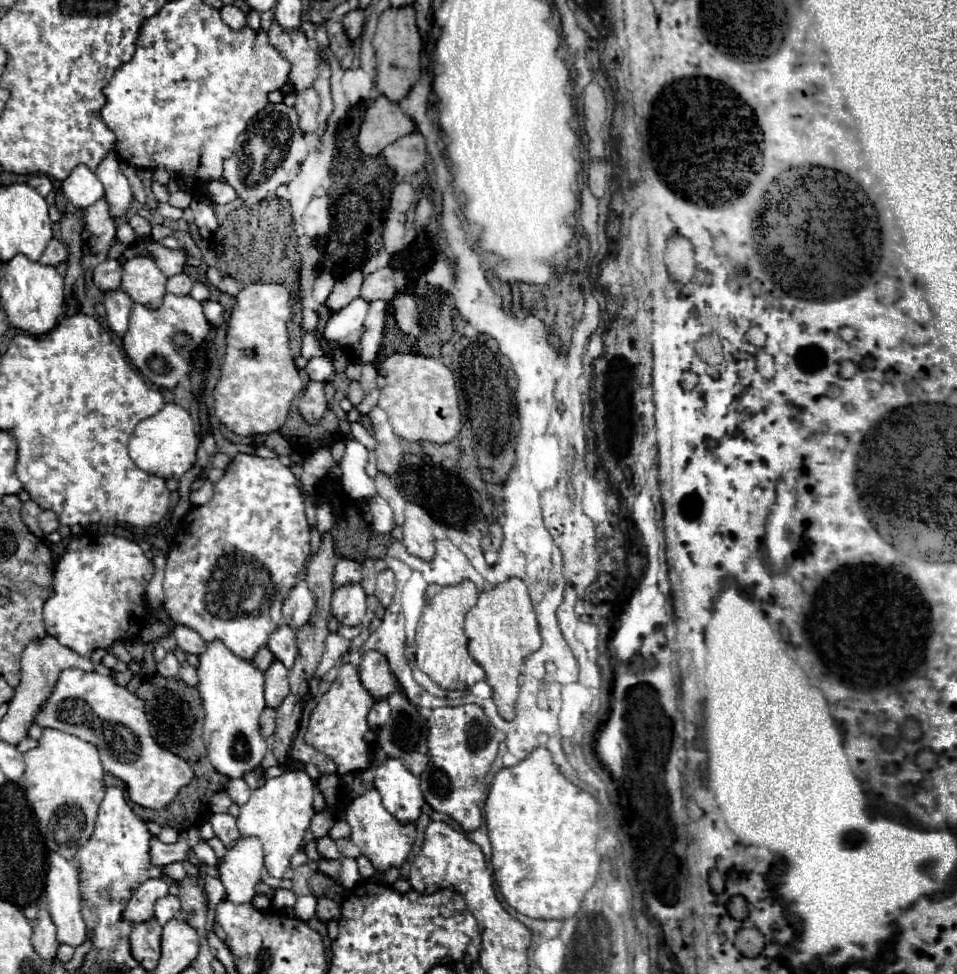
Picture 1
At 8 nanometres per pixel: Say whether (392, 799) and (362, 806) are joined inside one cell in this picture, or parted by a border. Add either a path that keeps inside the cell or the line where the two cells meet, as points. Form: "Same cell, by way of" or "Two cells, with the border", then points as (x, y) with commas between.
Two cells, with the border (374, 788), (381, 794), (384, 808), (400, 824), (415, 825)

